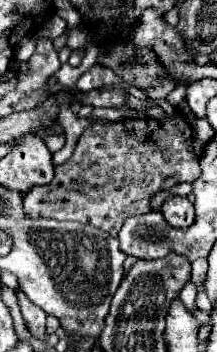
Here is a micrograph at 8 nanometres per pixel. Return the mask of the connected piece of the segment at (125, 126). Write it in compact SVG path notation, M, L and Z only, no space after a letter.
M175 108L175 118L167 114L161 120L155 118L127 118L117 122L97 122L87 128L77 146L73 156L63 164L57 166L55 178L49 186L39 186L25 196L25 214L31 218L55 218L55 220L75 220L81 224L91 224L101 228L103 232L117 236L125 218L133 214L147 214L151 212L151 198L159 190L169 190L181 182L195 182L201 174L199 158L189 150L193 140L193 128L185 120L185 116Z

